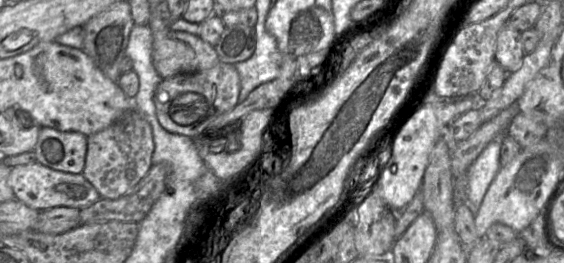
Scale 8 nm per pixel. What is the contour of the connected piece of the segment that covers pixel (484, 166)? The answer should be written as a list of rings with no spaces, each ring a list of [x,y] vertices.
[[[492,141],[467,170],[467,203],[474,215],[500,169],[500,148]]]

